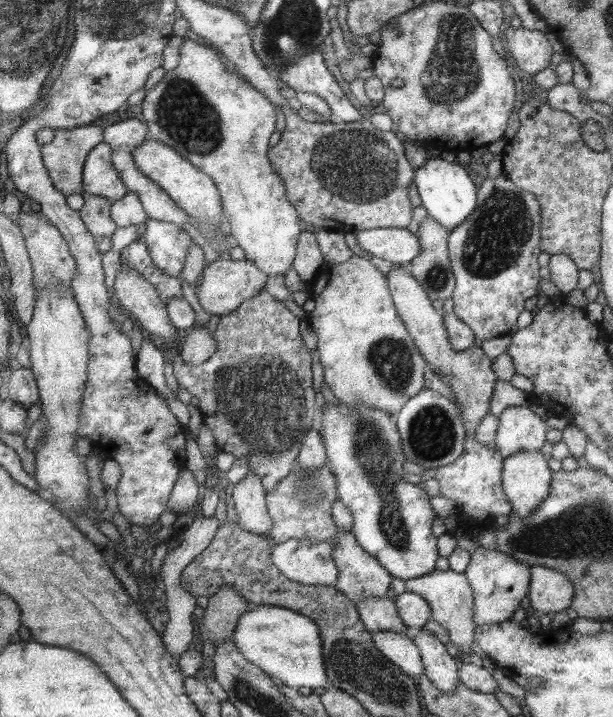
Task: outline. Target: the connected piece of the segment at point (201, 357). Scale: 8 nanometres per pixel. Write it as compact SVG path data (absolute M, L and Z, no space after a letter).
M194 326L183 338L180 349L182 362L187 366L197 366L205 362L217 349L217 342L204 326Z

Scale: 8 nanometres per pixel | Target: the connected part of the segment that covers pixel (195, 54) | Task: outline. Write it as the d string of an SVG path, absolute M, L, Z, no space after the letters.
M188 36L188 39L181 43L181 47L179 47L178 65L174 69L164 72L163 78L156 84L156 87L147 92L143 97L140 108L143 116L143 124L146 126L145 140L163 142L163 145L173 147L187 162L193 164L199 171L202 171L206 175L210 175L210 178L218 188L219 196L222 196L221 217L223 218L223 224L227 228L232 244L241 248L245 259L248 262L253 262L255 267L266 275L285 274L289 270L291 262L294 262L293 256L295 256L295 250L297 250L298 236L301 233L301 228L299 228L299 220L297 220L297 210L294 209L293 205L286 198L286 184L283 184L282 180L279 179L278 173L275 172L275 168L272 166L270 158L268 158L269 153L267 152L267 148L269 148L269 144L267 144L267 140L269 140L269 136L273 132L276 132L276 130L273 128L273 122L275 122L273 106L265 100L265 96L261 96L261 93L256 91L249 83L238 78L233 73L227 72L219 61L217 53L212 48L205 44L199 46L199 44L195 44L195 39Z

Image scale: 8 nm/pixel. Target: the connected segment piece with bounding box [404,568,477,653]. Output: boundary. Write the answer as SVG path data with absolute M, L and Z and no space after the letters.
M434 570L425 576L411 578L404 581L404 590L421 595L430 606L430 618L439 623L449 635L449 642L463 653L471 653L471 644L474 640L474 591L467 582L464 573L457 571Z

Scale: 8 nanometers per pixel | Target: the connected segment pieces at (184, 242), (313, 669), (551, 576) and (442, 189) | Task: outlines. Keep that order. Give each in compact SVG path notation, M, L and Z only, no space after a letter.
M147 217L145 223L141 240L149 248L154 266L171 277L181 275L187 251L192 244L189 235L170 222L159 222Z
M253 605L238 620L238 626L232 635L234 645L241 651L243 658L253 663L273 680L281 681L289 688L327 688L326 662L322 654L322 636L314 620L285 607Z
M550 567L530 568L529 605L537 615L552 615L570 607L574 587L561 571Z
M434 150L428 152L427 164L421 166L415 174L415 186L421 206L427 211L428 216L450 231L473 212L475 205L478 205L478 195L477 188L473 186L465 170L457 164L451 164L451 160L448 162L441 160L441 156L441 153Z

